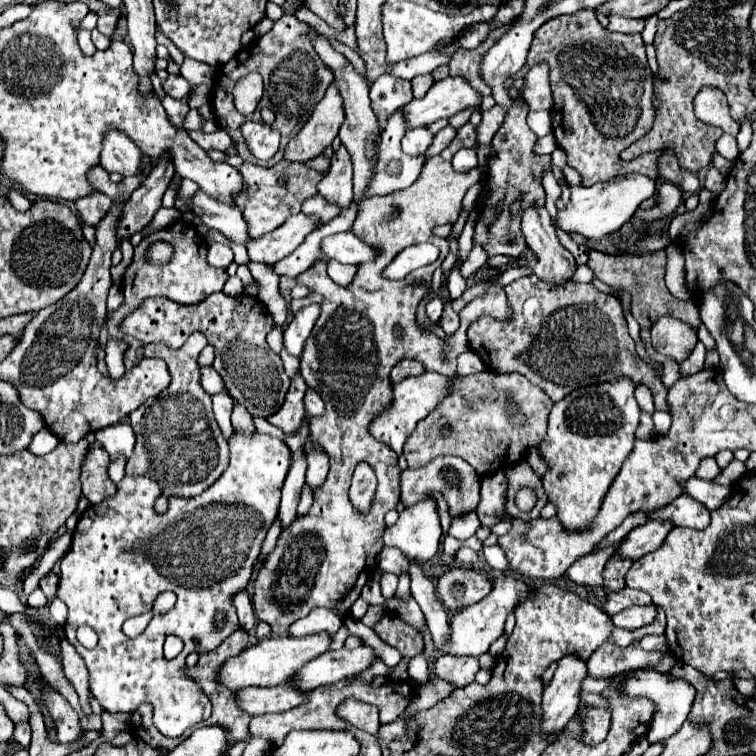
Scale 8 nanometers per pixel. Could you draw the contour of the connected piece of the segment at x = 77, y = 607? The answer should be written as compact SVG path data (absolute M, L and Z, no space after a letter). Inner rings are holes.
M232 433L228 437L230 447L230 463L226 471L198 497L170 497L168 511L164 515L154 513L154 501L162 495L162 489L156 481L146 475L126 475L112 497L106 497L100 505L88 507L73 533L70 553L62 557L60 563L60 587L58 597L68 605L68 621L64 625L66 639L78 655L84 659L88 669L90 691L96 695L98 703L110 713L132 713L138 705L150 703L154 707L154 725L166 737L180 737L186 729L206 721L210 717L210 701L198 693L198 684L183 673L188 653L206 653L216 649L226 637L230 637L236 629L240 629L236 607L232 605L232 597L246 589L252 567L260 555L260 547L264 537L278 515L280 505L280 489L286 477L286 469L290 467L290 449L282 439L272 435L254 433L240 435ZM172 591L176 593L176 605L162 615L154 615L146 627L146 631L134 639L122 633L122 623L128 617L142 615L154 607L154 601L160 593ZM226 611L228 621L224 629L214 629L214 613ZM78 625L90 625L98 633L98 645L94 649L86 649L76 639ZM166 635L178 635L184 641L184 651L168 661L162 653L162 645ZM194 637L200 641L194 643Z

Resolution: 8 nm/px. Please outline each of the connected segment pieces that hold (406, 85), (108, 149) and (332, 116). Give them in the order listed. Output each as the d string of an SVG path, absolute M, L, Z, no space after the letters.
M390 73L380 75L370 87L370 101L372 101L372 111L378 119L378 133L384 131L386 119L390 117L390 113L398 111L402 105L406 105L406 101L412 101L412 99L409 80L399 80Z
M108 133L102 143L100 165L107 172L117 172L124 177L142 173L142 153L140 149L122 133Z
M330 85L330 89L326 91L326 97L316 105L314 113L300 129L300 133L288 141L284 149L284 159L290 163L306 163L322 155L322 151L338 135L342 121L344 121L342 97L338 89Z

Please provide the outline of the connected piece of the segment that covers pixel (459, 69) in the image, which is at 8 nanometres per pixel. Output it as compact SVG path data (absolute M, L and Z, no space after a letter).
M510 25L506 27L500 27L496 31L492 31L488 35L488 39L484 43L480 43L476 49L458 49L454 55L452 55L452 61L450 61L450 75L452 77L464 77L468 81L468 85L472 89L476 89L482 96L491 95L491 89L478 77L478 61L482 61L482 53L486 53L486 49L490 45L494 45L494 41L498 41L498 37L508 29Z

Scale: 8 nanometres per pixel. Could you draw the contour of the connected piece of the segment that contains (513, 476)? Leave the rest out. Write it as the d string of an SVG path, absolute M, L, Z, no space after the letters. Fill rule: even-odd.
M520 461L516 463L514 467L510 467L506 471L506 479L508 479L508 491L506 491L506 513L512 515L512 517L518 517L522 521L534 521L534 519L540 519L540 511L542 507L548 503L548 497L544 493L544 487L542 487L542 481L540 477L534 473L534 469L526 463L526 461ZM520 487L534 487L536 489L536 495L538 495L538 503L536 507L530 511L530 513L522 513L518 511L516 503L514 503L514 495Z

